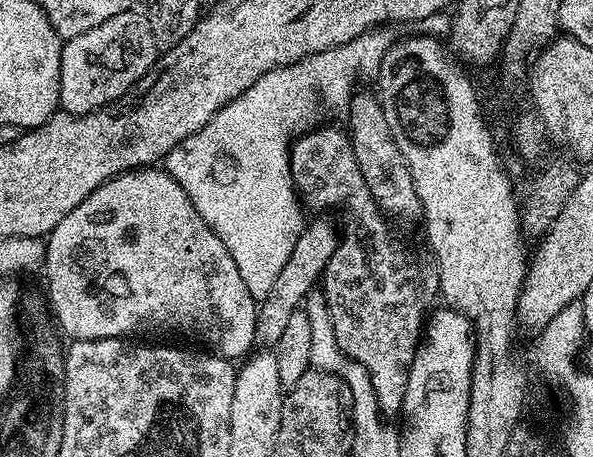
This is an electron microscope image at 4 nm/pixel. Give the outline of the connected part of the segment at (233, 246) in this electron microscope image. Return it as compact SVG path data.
M389 30L367 31L359 40L352 40L338 48L312 52L307 58L297 60L294 64L263 74L263 78L259 78L255 86L220 108L211 122L207 122L207 126L183 138L179 146L165 155L164 171L175 178L179 186L183 186L195 210L199 210L199 218L203 218L203 222L211 226L219 242L227 246L231 258L235 258L235 266L239 266L239 278L243 278L247 290L251 290L254 300L258 302L264 300L271 286L275 286L279 270L287 266L287 258L291 258L291 250L295 250L295 242L307 223L306 217L301 217L303 205L297 189L293 187L289 149L296 137L310 131L320 121L317 119L321 116L321 100L325 104L334 104L341 110L348 109L361 72L368 72L369 77L373 78L381 71L383 58L395 42L395 36L385 31Z

